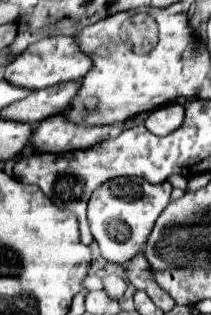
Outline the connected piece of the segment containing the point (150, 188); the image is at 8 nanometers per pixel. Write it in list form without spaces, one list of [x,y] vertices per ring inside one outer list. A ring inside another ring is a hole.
[[[143,177],[119,179],[119,189],[97,189],[89,199],[89,221],[101,255],[119,267],[125,267],[137,253],[143,251],[155,219],[171,199],[171,183],[151,185]]]

